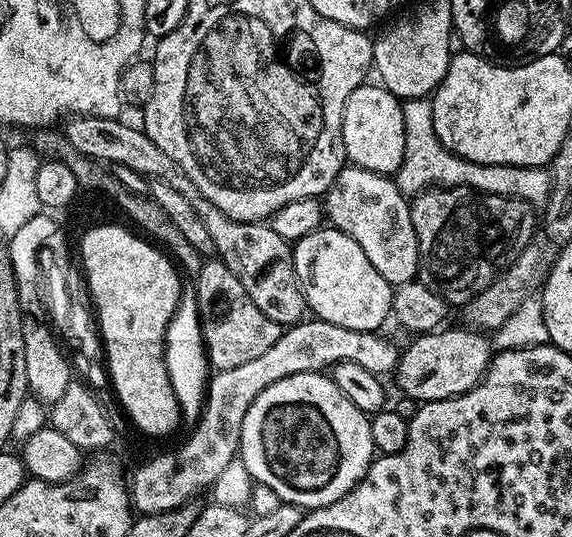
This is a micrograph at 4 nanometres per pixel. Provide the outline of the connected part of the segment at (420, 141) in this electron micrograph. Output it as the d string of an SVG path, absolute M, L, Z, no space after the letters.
M431 98L403 100L402 121L406 125L406 151L394 182L405 197L415 197L429 187L470 187L484 195L505 195L511 199L524 199L533 205L548 202L552 188L552 172L548 167L519 167L518 165L486 165L466 161L438 141L432 124Z

